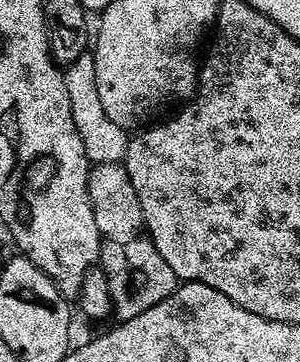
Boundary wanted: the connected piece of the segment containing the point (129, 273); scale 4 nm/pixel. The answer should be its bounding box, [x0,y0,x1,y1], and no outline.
[100,237,179,320]

